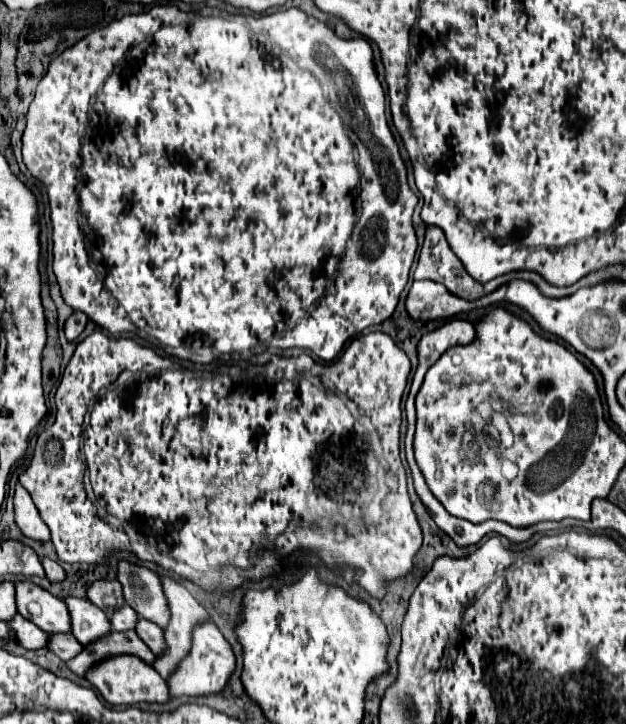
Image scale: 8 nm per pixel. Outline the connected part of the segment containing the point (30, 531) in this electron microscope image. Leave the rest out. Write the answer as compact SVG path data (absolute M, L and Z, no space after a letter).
M17 485L15 489L15 523L25 537L43 541L43 543L49 541L49 529L39 517L39 511L31 501L31 495L21 485Z

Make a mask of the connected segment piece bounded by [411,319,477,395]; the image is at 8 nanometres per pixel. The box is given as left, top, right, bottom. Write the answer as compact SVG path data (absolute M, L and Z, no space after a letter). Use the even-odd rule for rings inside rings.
M453 319L449 323L445 323L443 327L429 331L421 337L419 341L419 367L415 371L413 377L413 385L411 385L411 393L415 395L423 383L423 377L427 373L427 369L449 349L455 345L469 345L477 339L477 331L475 325L471 321L463 321L463 319Z

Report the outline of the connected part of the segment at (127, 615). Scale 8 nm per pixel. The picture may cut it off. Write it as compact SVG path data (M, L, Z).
M129 605L121 607L121 611L115 611L111 615L111 623L113 623L113 629L115 631L129 631L129 629L135 629L139 621L139 615L135 609L131 609Z

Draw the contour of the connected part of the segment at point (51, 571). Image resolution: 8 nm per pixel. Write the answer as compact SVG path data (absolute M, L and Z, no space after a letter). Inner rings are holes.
M47 557L41 559L41 563L45 567L45 573L47 573L49 581L63 581L65 579L65 571L63 571L63 567L59 563L55 563L55 561L47 559Z

